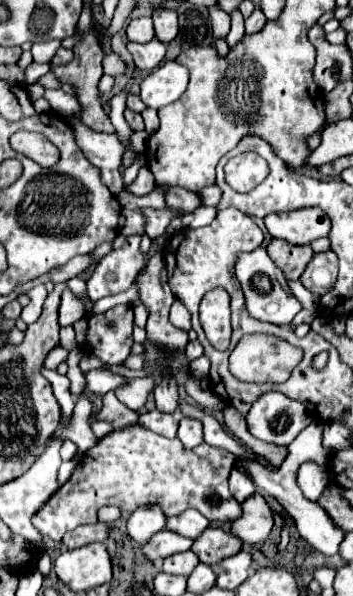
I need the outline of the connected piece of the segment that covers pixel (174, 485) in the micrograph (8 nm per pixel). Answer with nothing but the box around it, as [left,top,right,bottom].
[32,425,242,541]

